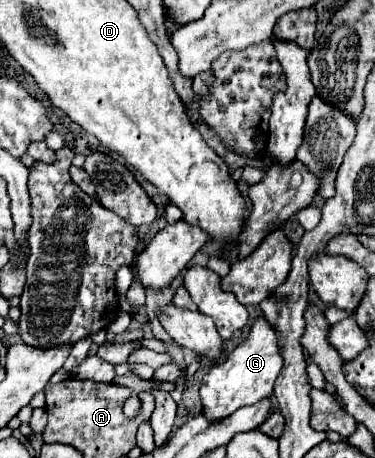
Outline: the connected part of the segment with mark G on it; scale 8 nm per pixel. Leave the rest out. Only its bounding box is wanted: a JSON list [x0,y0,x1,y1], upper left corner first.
[199,317,283,423]

